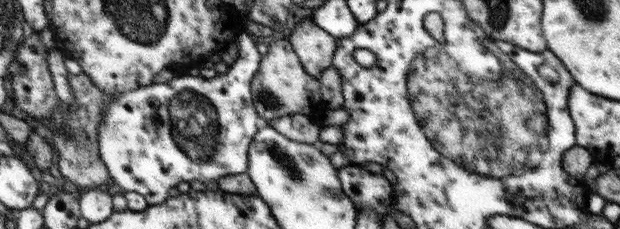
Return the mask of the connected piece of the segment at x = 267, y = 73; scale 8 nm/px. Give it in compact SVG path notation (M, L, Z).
M286 36L281 41L271 43L268 53L262 56L260 67L252 79L253 107L258 116L269 124L278 117L295 114L308 116L312 113L310 93L318 93L318 89L320 89L319 79L308 75Z

